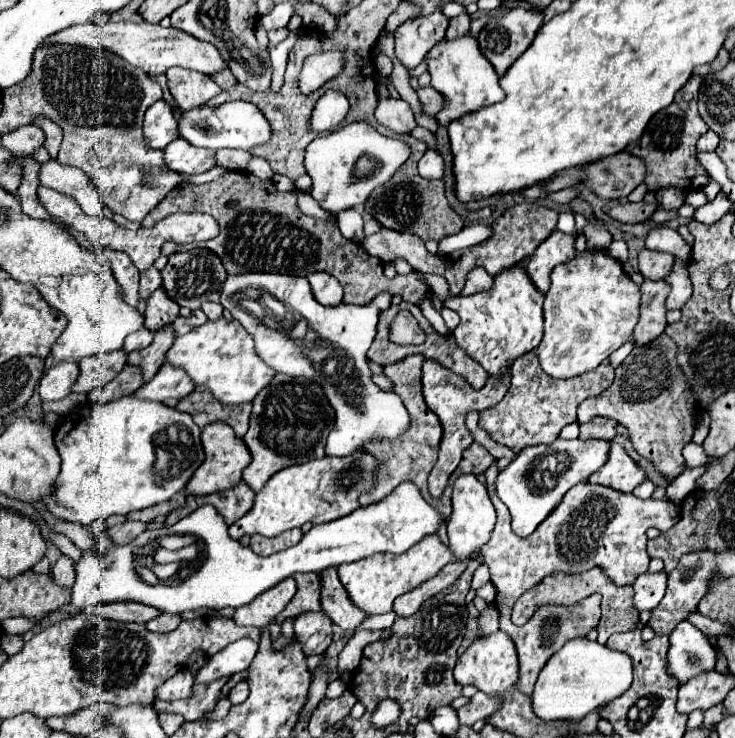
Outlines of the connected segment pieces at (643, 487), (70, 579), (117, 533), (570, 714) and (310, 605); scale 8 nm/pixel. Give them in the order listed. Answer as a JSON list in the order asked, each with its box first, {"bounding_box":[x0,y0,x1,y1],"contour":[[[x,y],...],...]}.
[{"bounding_box":[632,479,656,499],"contour":[[[646,479],[646,481],[640,483],[632,493],[634,493],[638,499],[650,499],[652,493],[654,493],[654,489],[656,489],[656,485],[654,485],[650,479]]]},{"bounding_box":[52,557,74,589],"contour":[[[62,557],[60,567],[52,569],[52,579],[58,587],[70,589],[74,585],[74,561],[70,557]]]},{"bounding_box":[108,521,150,543],"contour":[[[126,521],[122,525],[116,525],[116,527],[110,527],[108,529],[108,535],[116,541],[116,543],[130,543],[134,537],[138,537],[142,531],[148,529],[150,523],[142,523],[142,521]]]},{"bounding_box":[532,637,632,721],"contour":[[[586,637],[570,639],[570,643],[564,643],[564,647],[550,657],[536,681],[532,693],[534,713],[544,721],[584,719],[588,713],[600,709],[602,705],[618,699],[624,691],[628,691],[632,673],[632,659],[626,653],[614,651]]]},{"bounding_box":[276,573,322,623],"contour":[[[306,573],[306,575],[294,575],[298,583],[298,591],[288,603],[288,607],[276,615],[276,623],[282,623],[286,617],[298,617],[304,611],[318,611],[320,605],[320,589],[322,589],[322,577],[318,573]]]}]

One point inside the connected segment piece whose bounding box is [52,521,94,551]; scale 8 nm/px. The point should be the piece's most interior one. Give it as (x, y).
(78, 533)

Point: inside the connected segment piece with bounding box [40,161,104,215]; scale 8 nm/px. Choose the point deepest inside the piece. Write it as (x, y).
(70, 180)

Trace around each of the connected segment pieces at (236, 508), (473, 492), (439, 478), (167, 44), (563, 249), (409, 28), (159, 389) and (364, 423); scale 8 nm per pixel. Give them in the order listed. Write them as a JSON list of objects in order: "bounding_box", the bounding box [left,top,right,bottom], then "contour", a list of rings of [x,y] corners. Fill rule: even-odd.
[{"bounding_box":[166,483,256,525],"contour":[[[238,483],[234,489],[222,491],[222,493],[212,493],[212,495],[186,495],[186,505],[180,509],[174,509],[168,519],[166,525],[176,523],[178,519],[186,517],[188,513],[192,513],[194,509],[202,507],[202,505],[214,505],[218,509],[218,513],[224,517],[224,521],[228,525],[232,525],[236,519],[240,519],[242,515],[246,515],[252,509],[256,493],[250,491],[250,487],[246,487],[246,483]]]},{"bounding_box":[448,475,496,561],"contour":[[[474,475],[458,477],[458,481],[454,483],[452,507],[454,507],[454,511],[448,521],[448,539],[450,539],[448,547],[454,553],[456,561],[464,561],[472,553],[478,553],[482,549],[482,545],[490,539],[490,533],[496,523],[496,511],[492,507],[486,485],[482,485]]]},{"bounding_box":[422,359,510,499],"contour":[[[424,359],[424,365],[422,365],[422,389],[424,389],[424,399],[426,399],[426,405],[438,415],[442,427],[444,427],[444,437],[442,437],[442,443],[440,443],[440,457],[438,457],[438,463],[436,467],[432,469],[430,473],[430,495],[434,499],[440,499],[446,485],[448,485],[448,479],[450,475],[454,473],[454,469],[458,467],[462,459],[462,451],[474,441],[470,431],[466,429],[466,413],[468,411],[482,411],[486,407],[492,407],[496,405],[508,391],[510,387],[510,371],[502,373],[502,375],[488,375],[488,381],[482,389],[472,389],[470,383],[466,383],[466,379],[462,379],[462,375],[454,375],[454,371],[450,371],[448,367],[442,367],[442,363],[434,363],[434,359]]]},{"bounding_box":[42,21,226,75],"contour":[[[90,21],[90,23],[68,27],[66,31],[58,31],[58,35],[52,35],[50,39],[46,39],[46,43],[42,43],[42,47],[52,47],[52,45],[82,45],[82,47],[92,47],[92,49],[108,49],[120,55],[122,59],[126,59],[130,65],[146,71],[148,75],[160,75],[168,71],[170,67],[186,67],[186,69],[212,75],[220,71],[222,67],[226,67],[218,49],[212,43],[204,43],[180,29],[152,25],[152,23],[120,21],[120,23],[98,25]]]},{"bounding_box":[528,231,576,293],"contour":[[[554,231],[534,253],[532,259],[528,261],[528,275],[532,279],[532,283],[546,293],[550,287],[550,273],[556,265],[566,263],[570,259],[574,259],[576,255],[576,247],[574,247],[576,237],[562,233],[562,231]]]},{"bounding_box":[394,11,448,71],"contour":[[[440,11],[402,23],[394,31],[398,61],[408,71],[414,69],[424,59],[424,55],[436,43],[440,43],[444,39],[446,27],[448,27],[448,17],[442,15]]]},{"bounding_box":[134,365,194,401],"contour":[[[162,365],[160,371],[150,379],[150,383],[144,383],[140,389],[136,389],[134,397],[148,399],[148,401],[166,401],[166,399],[182,399],[194,389],[194,383],[188,379],[188,375],[182,369],[176,369],[172,365]]]},{"bounding_box":[220,273,408,455],"contour":[[[244,273],[228,275],[220,303],[238,319],[244,329],[254,337],[258,355],[278,373],[314,379],[334,407],[334,429],[326,441],[326,455],[350,455],[374,439],[398,439],[408,427],[408,411],[392,391],[384,391],[372,381],[366,351],[376,335],[380,303],[390,303],[390,295],[378,295],[370,305],[340,303],[334,307],[320,305],[306,277],[280,275],[280,273]],[[304,319],[308,329],[314,331],[312,339],[292,337],[296,323]]]}]

